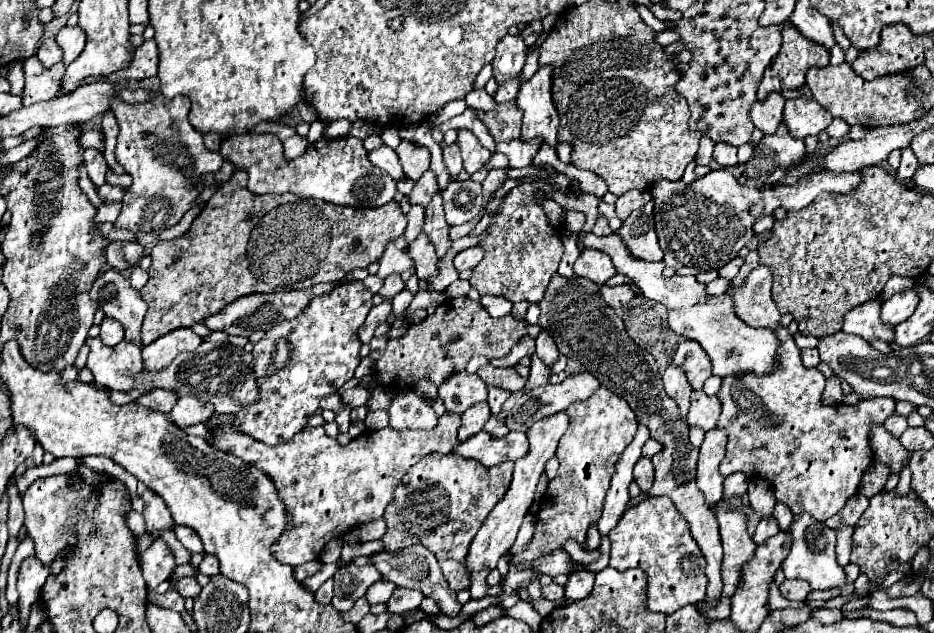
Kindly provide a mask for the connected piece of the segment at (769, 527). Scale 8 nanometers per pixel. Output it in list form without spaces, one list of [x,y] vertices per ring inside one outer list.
[[[774,516],[762,518],[760,524],[758,524],[758,528],[756,528],[756,534],[752,536],[752,540],[754,540],[756,544],[762,544],[762,542],[766,542],[770,536],[774,536],[774,534],[778,534],[778,532],[780,532],[780,526],[778,526],[778,520],[776,520]]]

